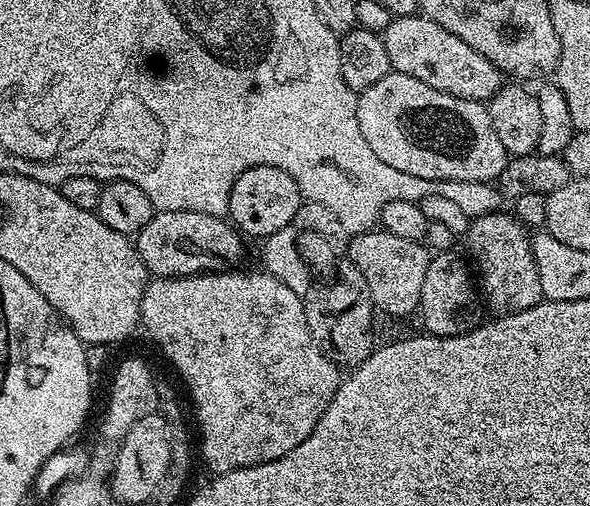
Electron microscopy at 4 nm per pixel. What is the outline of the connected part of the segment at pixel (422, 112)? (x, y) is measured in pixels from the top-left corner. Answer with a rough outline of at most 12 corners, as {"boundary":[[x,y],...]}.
{"boundary":[[391,72],[361,91],[368,148],[413,178],[494,182],[483,103]]}

